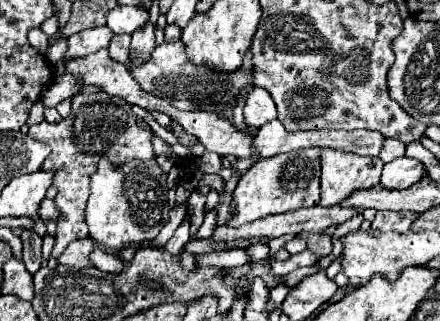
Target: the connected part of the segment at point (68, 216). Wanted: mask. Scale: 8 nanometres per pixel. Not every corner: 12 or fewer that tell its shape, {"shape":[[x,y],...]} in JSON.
{"shape":[[75,95],[69,117],[29,137],[51,147],[43,169],[59,191],[55,259],[89,235],[89,175],[155,157],[131,105]]}

